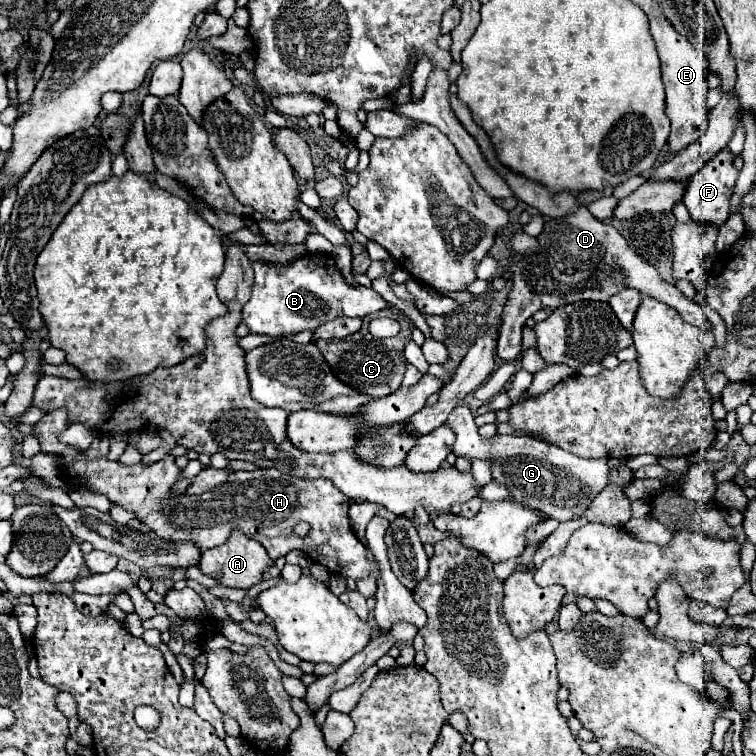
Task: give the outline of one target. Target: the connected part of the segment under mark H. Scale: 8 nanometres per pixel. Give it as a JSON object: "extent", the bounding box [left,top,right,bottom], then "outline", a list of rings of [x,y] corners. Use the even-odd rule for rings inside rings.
{"extent":[33,408,369,580],"outline":[[[67,408],[45,412],[45,416],[33,426],[41,452],[61,458],[65,482],[71,488],[87,488],[107,496],[113,504],[133,512],[137,520],[145,522],[163,540],[195,540],[199,548],[207,550],[223,544],[229,532],[239,528],[253,540],[261,542],[271,560],[277,560],[291,550],[301,550],[313,562],[319,562],[345,578],[359,580],[369,574],[365,546],[359,542],[349,524],[347,496],[343,496],[331,480],[299,480],[283,476],[283,472],[275,468],[257,468],[251,472],[235,472],[229,482],[209,490],[209,494],[173,494],[171,488],[181,478],[181,468],[175,464],[171,454],[165,456],[163,462],[137,462],[133,466],[113,462],[107,456],[91,460],[85,450],[67,446],[59,440],[59,434],[63,434],[67,426]],[[299,520],[311,524],[311,532],[305,538],[297,538],[293,534],[293,524]]]}

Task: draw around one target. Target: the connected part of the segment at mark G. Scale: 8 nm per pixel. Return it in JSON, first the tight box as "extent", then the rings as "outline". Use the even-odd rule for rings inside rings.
{"extent":[445,406,609,522],"outline":[[[457,406],[451,410],[445,426],[455,432],[453,454],[467,460],[491,460],[493,480],[503,484],[511,496],[531,508],[545,512],[549,518],[559,522],[571,520],[575,514],[583,514],[593,498],[603,490],[607,484],[609,464],[607,458],[587,460],[579,458],[571,452],[565,452],[557,446],[551,446],[543,440],[529,438],[529,436],[501,436],[495,434],[491,438],[483,438],[479,428],[473,420],[473,414],[465,406]]]}

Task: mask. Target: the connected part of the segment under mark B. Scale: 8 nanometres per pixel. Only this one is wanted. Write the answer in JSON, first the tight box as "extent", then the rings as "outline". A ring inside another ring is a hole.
{"extent":[241,254,385,334],"outline":[[[307,254],[281,268],[271,262],[253,262],[253,270],[253,292],[241,310],[241,324],[245,324],[251,334],[299,334],[303,330],[315,330],[337,316],[363,318],[385,308],[385,300],[373,288],[351,288],[329,254]]]}

